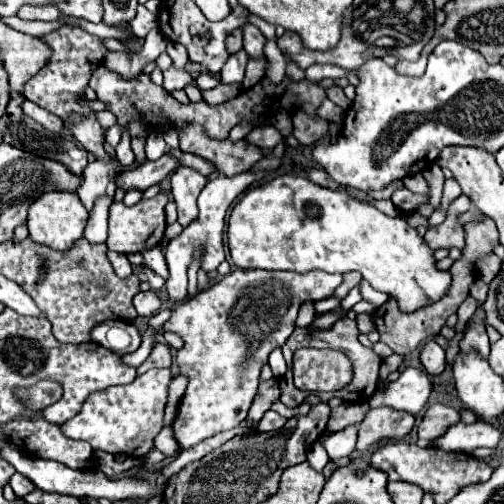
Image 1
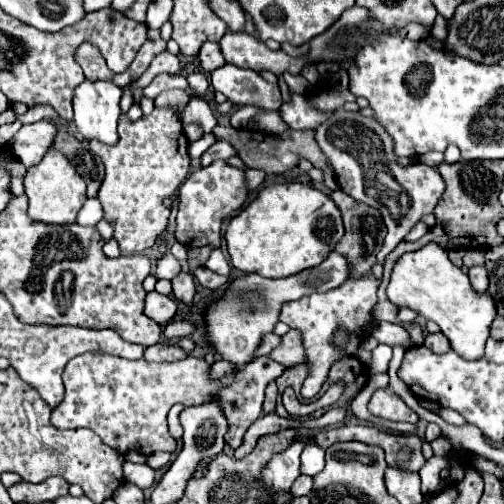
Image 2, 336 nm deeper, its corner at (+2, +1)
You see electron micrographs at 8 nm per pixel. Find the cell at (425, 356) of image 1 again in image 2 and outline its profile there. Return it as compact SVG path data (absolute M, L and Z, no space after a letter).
M438 332L438 334L428 334L428 336L424 338L424 344L422 344L422 346L430 348L430 350L436 352L436 354L446 354L446 352L450 350L448 338L446 338L442 332Z

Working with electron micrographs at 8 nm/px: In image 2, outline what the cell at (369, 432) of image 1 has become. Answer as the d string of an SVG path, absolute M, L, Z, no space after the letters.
M376 390L374 396L368 402L368 410L372 416L378 416L382 420L392 420L392 422L418 422L418 414L406 406L406 402L398 396L384 390Z

